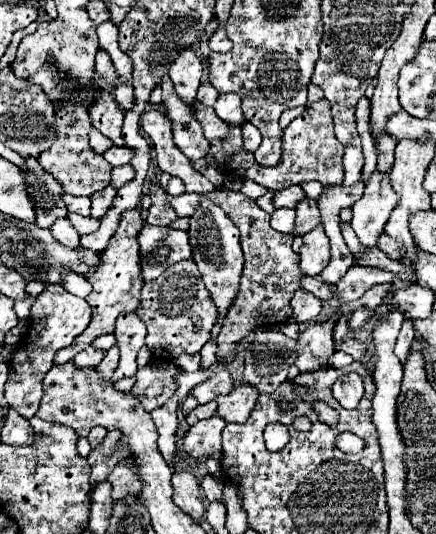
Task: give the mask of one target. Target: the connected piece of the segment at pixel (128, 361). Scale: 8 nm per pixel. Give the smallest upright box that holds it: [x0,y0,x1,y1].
[111,313,145,383]

